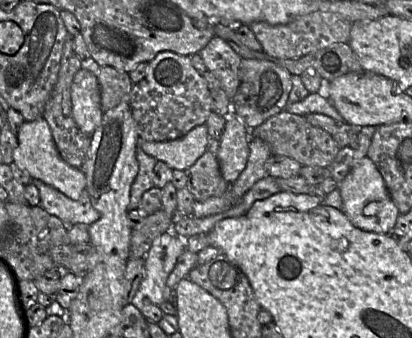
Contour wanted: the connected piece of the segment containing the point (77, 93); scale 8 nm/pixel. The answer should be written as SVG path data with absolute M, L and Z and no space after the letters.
M85 69L77 71L71 85L71 104L77 127L91 137L101 124L103 116L96 75Z

